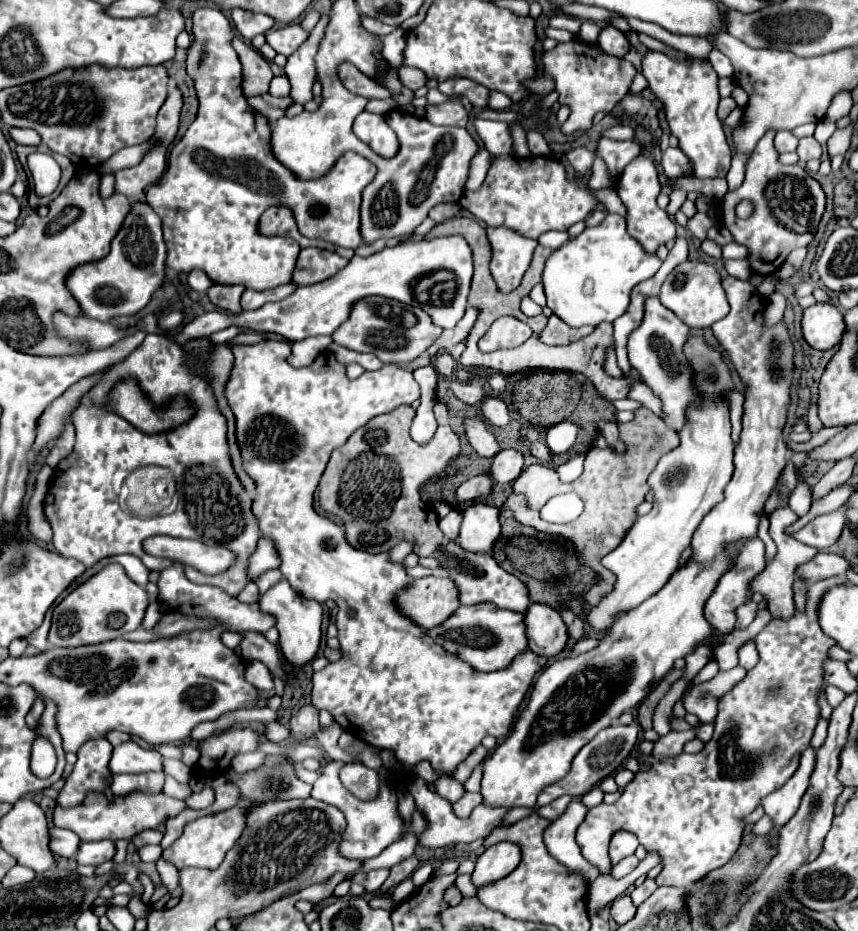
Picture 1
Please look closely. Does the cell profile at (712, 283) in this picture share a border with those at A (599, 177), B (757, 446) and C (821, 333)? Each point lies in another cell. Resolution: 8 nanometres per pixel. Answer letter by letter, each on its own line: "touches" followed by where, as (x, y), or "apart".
A: apart
B: touches (728, 303)
C: apart

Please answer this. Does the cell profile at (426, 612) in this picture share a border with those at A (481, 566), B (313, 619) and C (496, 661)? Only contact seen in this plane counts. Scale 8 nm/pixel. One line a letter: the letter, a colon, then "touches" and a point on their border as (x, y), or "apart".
A: touches (455, 584)
B: apart
C: touches (444, 621)

